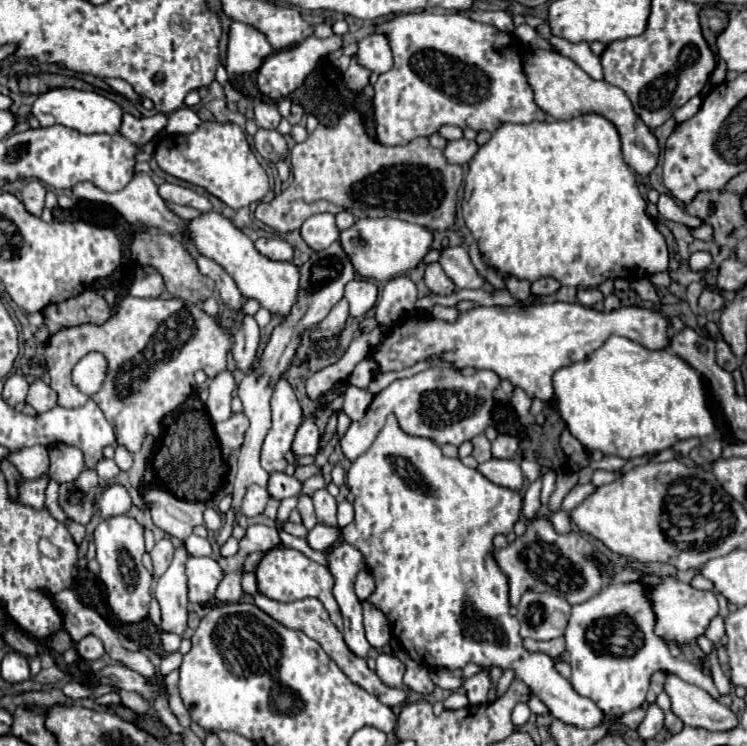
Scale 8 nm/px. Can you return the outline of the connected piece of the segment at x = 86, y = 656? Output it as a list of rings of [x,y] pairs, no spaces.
[[[87,636],[87,638],[83,638],[81,642],[77,642],[77,652],[79,652],[79,656],[81,656],[83,660],[87,660],[87,662],[99,660],[99,658],[105,654],[103,644],[101,644],[101,640],[99,640],[97,636]]]

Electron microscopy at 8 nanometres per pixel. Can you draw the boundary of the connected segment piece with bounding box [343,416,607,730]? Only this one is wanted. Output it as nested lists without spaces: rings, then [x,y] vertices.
[[[389,416],[387,418],[385,428],[379,432],[379,436],[373,442],[373,446],[351,464],[351,468],[347,472],[347,484],[349,484],[351,492],[355,494],[355,502],[353,502],[353,506],[355,506],[355,518],[353,518],[351,524],[347,524],[343,528],[343,540],[347,544],[355,546],[363,554],[363,558],[367,562],[367,568],[371,570],[371,574],[375,578],[375,584],[377,584],[375,592],[367,600],[373,602],[373,606],[385,614],[385,618],[387,618],[387,622],[391,626],[393,636],[399,638],[399,642],[403,644],[403,648],[407,650],[407,654],[409,654],[409,650],[417,650],[417,655],[414,659],[431,668],[439,666],[448,670],[456,670],[465,667],[465,664],[469,664],[469,662],[475,662],[475,664],[479,664],[483,668],[489,668],[489,666],[501,666],[503,670],[513,668],[515,678],[523,680],[535,692],[535,696],[539,696],[547,704],[547,708],[551,710],[551,714],[557,720],[561,720],[565,724],[571,724],[571,726],[577,726],[577,728],[585,728],[585,730],[587,728],[597,728],[597,726],[601,726],[607,720],[607,714],[603,714],[603,710],[599,710],[593,700],[589,700],[585,696],[579,696],[571,688],[571,682],[567,678],[563,678],[559,672],[555,672],[553,660],[549,656],[545,656],[541,652],[535,652],[535,654],[527,654],[525,652],[523,640],[519,636],[519,622],[517,622],[517,618],[513,618],[509,614],[509,608],[511,608],[511,604],[509,604],[509,582],[507,582],[505,572],[495,562],[495,556],[493,556],[493,552],[495,552],[493,538],[497,534],[509,534],[509,532],[513,532],[513,526],[515,526],[515,522],[521,516],[521,504],[523,504],[523,498],[521,498],[519,492],[489,482],[481,472],[463,466],[457,458],[443,456],[441,448],[433,440],[405,434],[399,428],[395,416]]]

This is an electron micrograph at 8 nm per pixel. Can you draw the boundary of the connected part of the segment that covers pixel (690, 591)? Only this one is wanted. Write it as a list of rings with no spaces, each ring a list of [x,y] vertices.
[[[629,560],[623,564],[623,568],[641,572],[639,582],[645,586],[645,596],[651,602],[651,610],[655,614],[655,634],[663,638],[667,644],[675,644],[677,648],[683,648],[691,642],[695,642],[699,636],[703,636],[703,630],[709,626],[709,622],[717,616],[719,604],[713,592],[697,590],[691,584],[681,582],[677,576],[659,576],[645,570],[645,566],[637,560]]]

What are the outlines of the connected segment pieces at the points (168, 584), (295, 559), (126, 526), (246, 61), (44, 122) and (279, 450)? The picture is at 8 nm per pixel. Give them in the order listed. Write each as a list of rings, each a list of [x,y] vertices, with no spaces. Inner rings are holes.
[[[185,546],[175,548],[173,562],[169,564],[167,572],[159,576],[155,596],[161,606],[161,630],[183,634],[187,630],[187,574],[185,574],[185,562],[189,558],[189,552]]]
[[[273,548],[273,550],[269,550],[261,558],[255,576],[257,576],[257,588],[259,588],[259,592],[263,596],[271,598],[271,600],[277,600],[277,602],[295,602],[295,600],[301,600],[301,598],[307,598],[307,596],[315,596],[317,600],[323,602],[323,606],[331,614],[333,624],[339,630],[343,630],[341,612],[339,612],[339,606],[337,606],[337,602],[333,598],[335,578],[333,578],[333,574],[331,574],[331,570],[327,566],[321,566],[321,564],[309,560],[299,550],[293,550],[293,548]]]
[[[111,516],[109,520],[103,520],[95,528],[93,542],[97,548],[97,562],[101,566],[99,578],[107,586],[109,594],[107,602],[113,614],[127,624],[143,620],[149,614],[151,584],[153,584],[153,576],[143,566],[143,552],[145,552],[143,526],[129,516]]]
[[[233,22],[229,30],[229,48],[225,58],[225,70],[231,76],[255,72],[263,60],[273,52],[267,38],[249,24]]]
[[[53,88],[47,90],[45,94],[39,94],[37,100],[31,106],[31,114],[39,120],[41,126],[67,126],[71,130],[77,130],[81,134],[117,134],[121,126],[121,116],[123,110],[109,98],[97,94],[97,92],[87,92],[87,90],[75,90],[75,88]]]
[[[285,378],[275,386],[271,408],[273,424],[261,448],[261,464],[267,472],[283,472],[287,468],[285,454],[291,450],[293,436],[303,422],[303,410]]]

